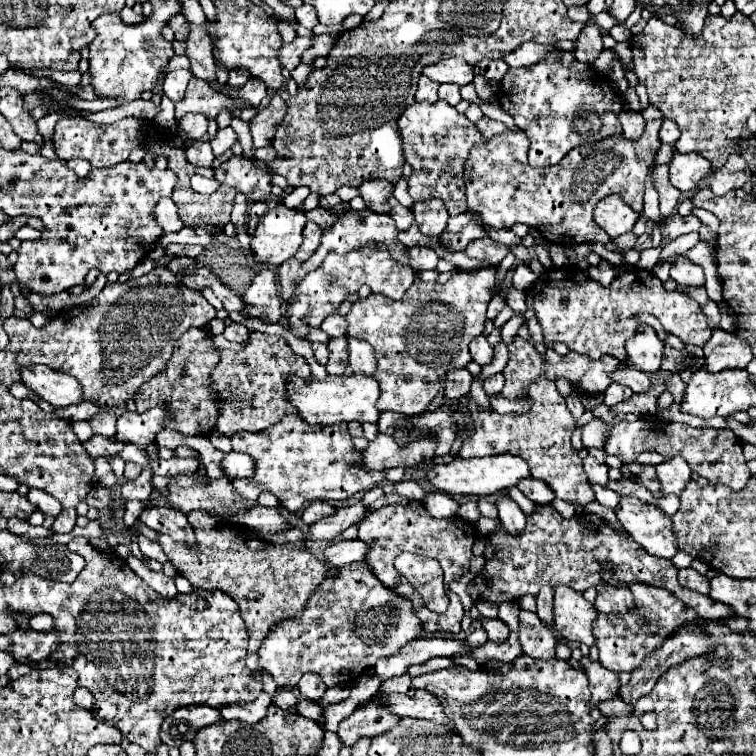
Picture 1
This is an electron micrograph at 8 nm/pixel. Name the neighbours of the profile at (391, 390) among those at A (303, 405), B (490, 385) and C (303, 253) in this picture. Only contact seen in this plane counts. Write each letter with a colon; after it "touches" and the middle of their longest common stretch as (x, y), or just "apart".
A: touches (379, 395)
B: apart
C: apart

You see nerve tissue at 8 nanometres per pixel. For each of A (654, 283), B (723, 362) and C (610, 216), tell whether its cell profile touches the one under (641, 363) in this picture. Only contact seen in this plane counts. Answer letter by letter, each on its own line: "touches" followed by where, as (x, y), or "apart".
A: touches (630, 338)
B: apart
C: apart

